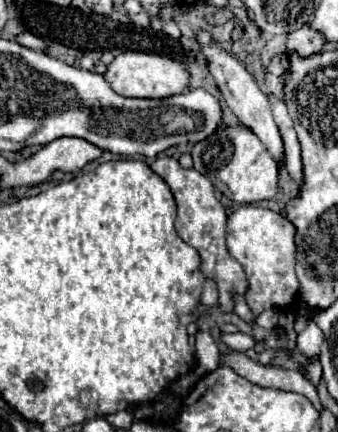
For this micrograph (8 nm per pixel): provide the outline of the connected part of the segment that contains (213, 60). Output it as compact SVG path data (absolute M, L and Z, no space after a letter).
M198 32L198 42L202 46L202 52L206 54L208 58L208 66L210 66L210 72L228 104L228 108L238 116L238 120L242 124L246 124L250 130L254 130L254 134L260 138L260 142L266 146L266 150L272 154L272 158L282 164L284 162L284 144L282 144L282 138L280 138L280 132L278 132L278 126L272 118L272 110L270 110L270 102L266 98L266 94L258 88L258 84L254 82L252 74L236 60L232 58L228 52L224 52L222 48L216 46L216 42L212 42L212 36L210 32Z

